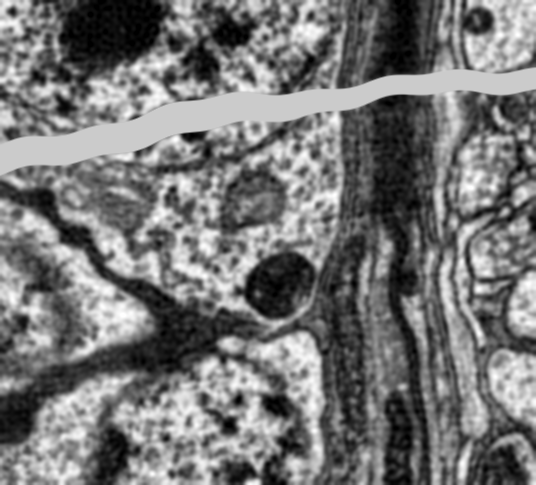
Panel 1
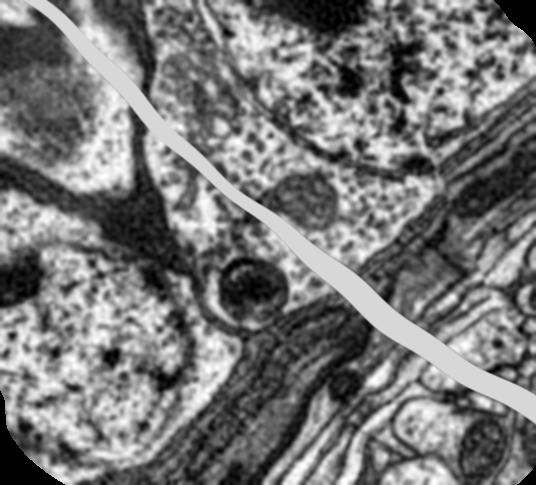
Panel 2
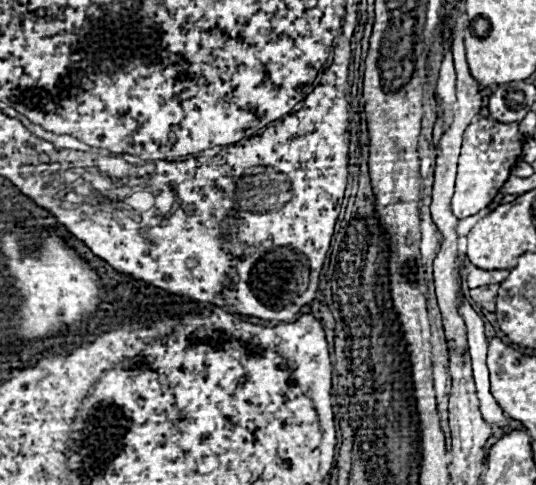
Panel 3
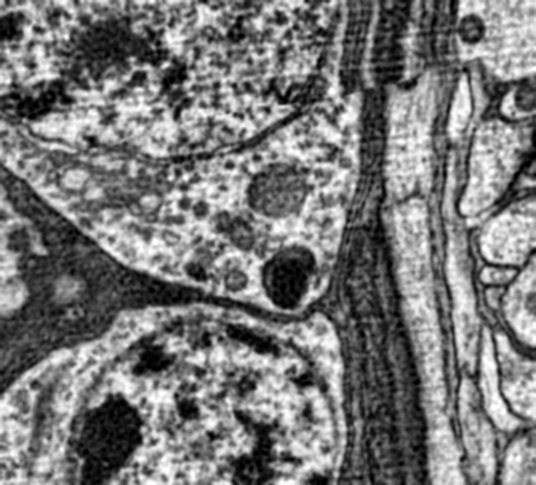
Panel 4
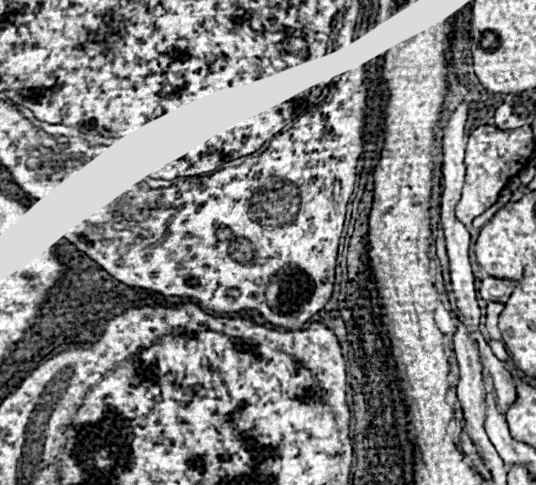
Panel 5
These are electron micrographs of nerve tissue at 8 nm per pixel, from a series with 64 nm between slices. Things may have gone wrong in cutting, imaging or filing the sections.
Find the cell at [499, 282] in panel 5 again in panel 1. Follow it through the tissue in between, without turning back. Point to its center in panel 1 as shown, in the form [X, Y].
[481, 289]

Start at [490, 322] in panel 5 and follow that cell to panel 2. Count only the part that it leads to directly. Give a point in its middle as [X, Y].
[380, 456]

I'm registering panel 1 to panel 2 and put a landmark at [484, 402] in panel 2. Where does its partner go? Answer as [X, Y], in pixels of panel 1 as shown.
[521, 194]

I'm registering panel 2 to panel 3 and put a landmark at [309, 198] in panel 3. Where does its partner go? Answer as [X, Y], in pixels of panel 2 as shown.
[339, 244]

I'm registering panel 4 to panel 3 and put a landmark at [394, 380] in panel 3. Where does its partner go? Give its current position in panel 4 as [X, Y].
[404, 378]

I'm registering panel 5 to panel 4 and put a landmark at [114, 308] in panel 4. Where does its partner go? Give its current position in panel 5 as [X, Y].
[111, 322]

